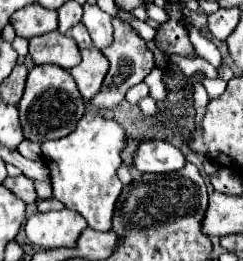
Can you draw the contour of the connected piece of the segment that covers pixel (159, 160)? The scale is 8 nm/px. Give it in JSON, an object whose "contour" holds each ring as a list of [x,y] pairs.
{"contour":[[[160,139],[142,141],[140,149],[134,155],[134,167],[140,173],[172,173],[184,165],[186,159],[180,149]]]}

